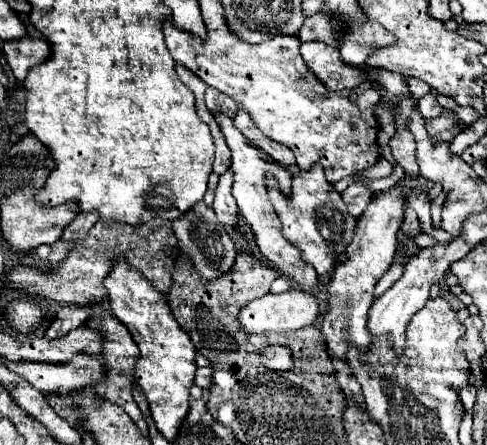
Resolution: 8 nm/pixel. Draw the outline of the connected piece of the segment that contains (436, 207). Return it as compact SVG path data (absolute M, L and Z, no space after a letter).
M441 192L437 197L433 199L430 206L433 227L435 227L436 229L441 228L440 221L441 221L442 201L445 200L445 198L446 194L444 192Z

